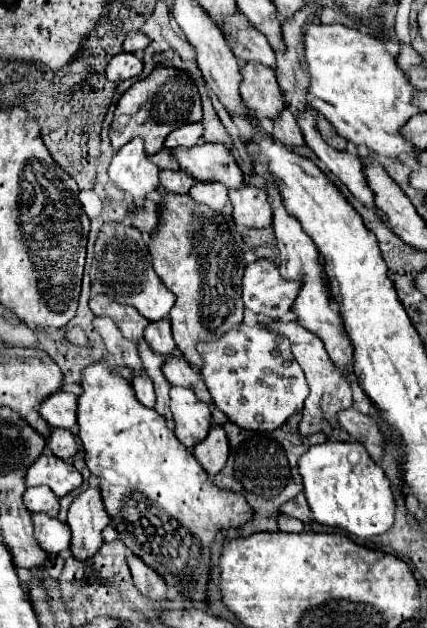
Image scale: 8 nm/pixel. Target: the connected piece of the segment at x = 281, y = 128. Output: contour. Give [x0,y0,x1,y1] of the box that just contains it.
[272,108,304,146]

